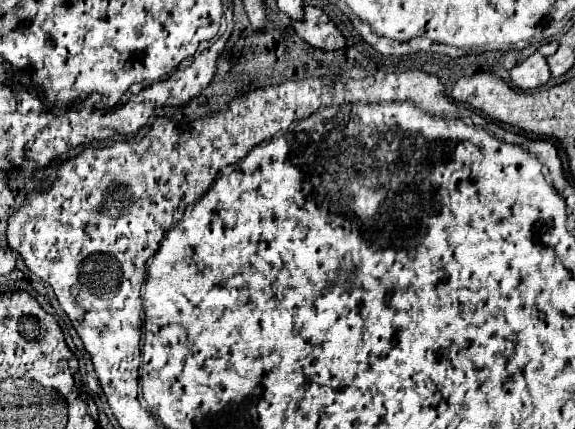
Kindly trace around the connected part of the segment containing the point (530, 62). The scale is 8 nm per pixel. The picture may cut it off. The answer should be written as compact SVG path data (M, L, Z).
M549 42L549 44L543 44L535 54L531 54L523 64L517 64L515 68L509 70L509 76L511 76L511 82L517 86L517 88L523 88L523 90L533 90L537 86L543 86L547 84L547 80L551 78L549 74L549 66L547 66L547 56L555 54L557 50L557 42Z

